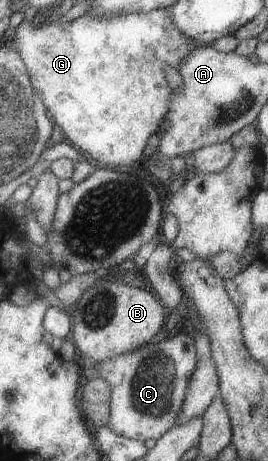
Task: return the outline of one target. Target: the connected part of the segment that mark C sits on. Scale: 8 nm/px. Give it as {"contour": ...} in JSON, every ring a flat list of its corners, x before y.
{"contour":[[183,330,155,344,145,344,111,359,86,363,89,373,109,383,109,423,107,427,123,437,145,441,159,439,169,431,185,401,187,383,197,363,193,338]]}

